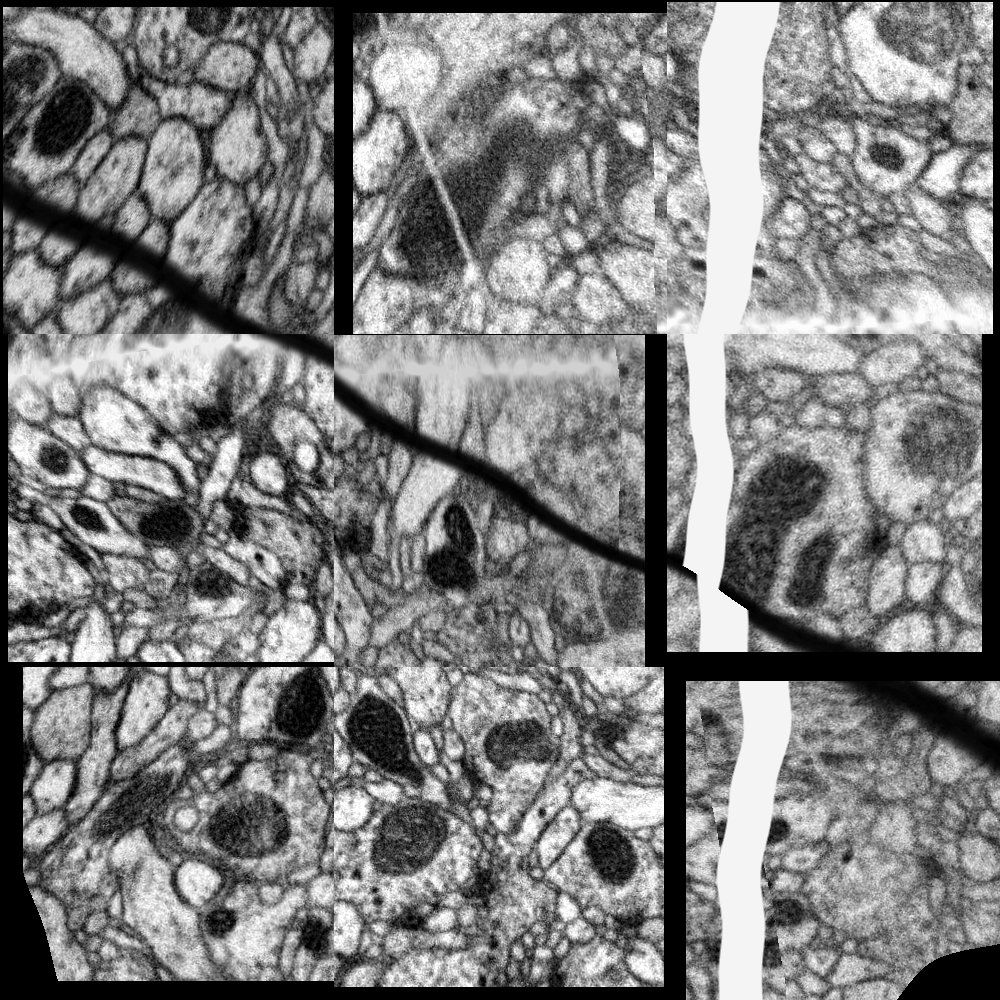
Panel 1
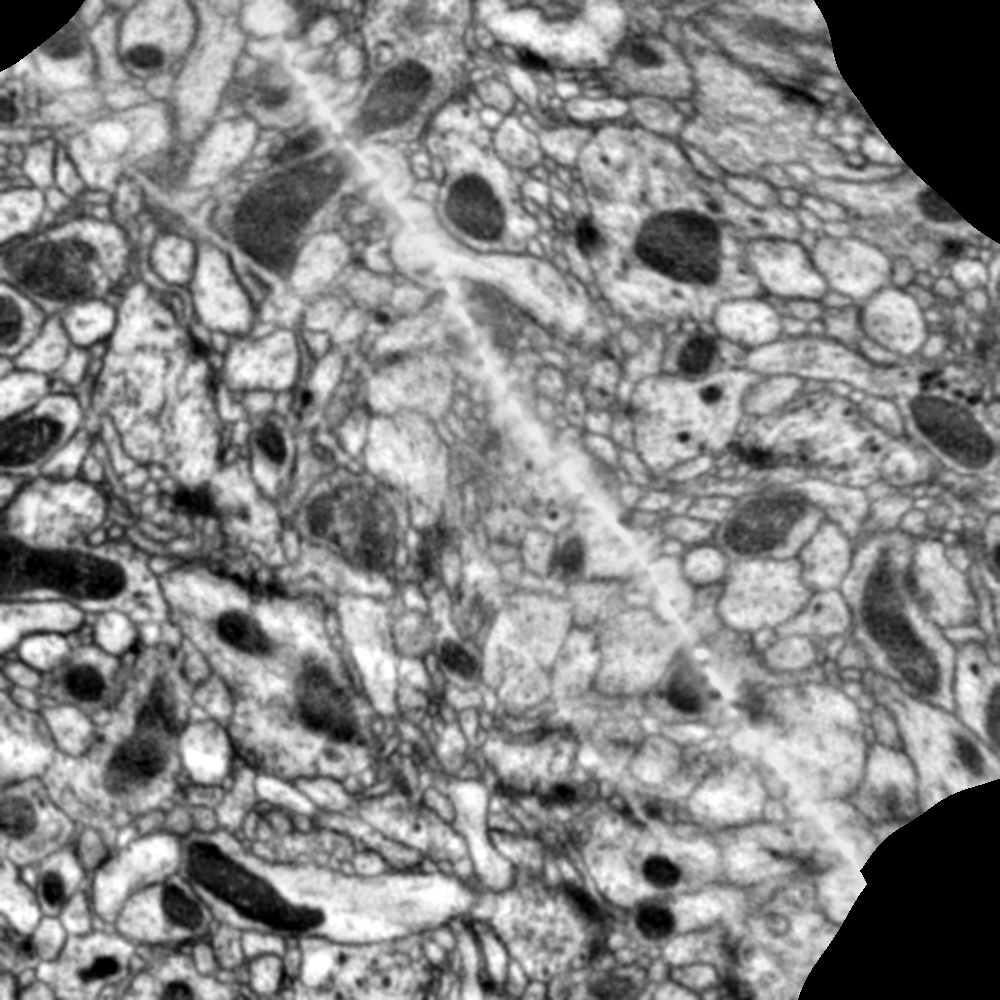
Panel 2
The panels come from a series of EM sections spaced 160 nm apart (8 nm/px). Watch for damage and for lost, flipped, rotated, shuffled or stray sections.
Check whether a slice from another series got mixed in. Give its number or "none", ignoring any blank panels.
none

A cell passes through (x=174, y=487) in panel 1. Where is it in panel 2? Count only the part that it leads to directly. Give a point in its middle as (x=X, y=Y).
(x=41, y=652)

